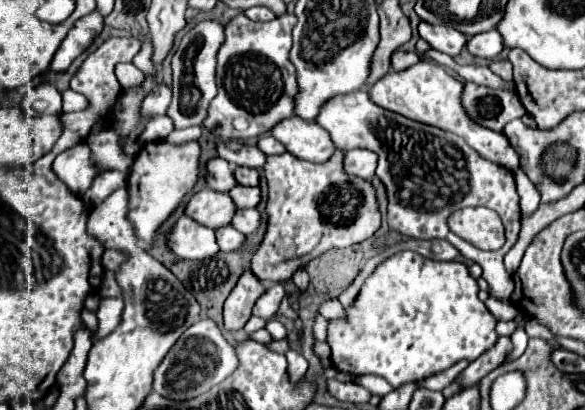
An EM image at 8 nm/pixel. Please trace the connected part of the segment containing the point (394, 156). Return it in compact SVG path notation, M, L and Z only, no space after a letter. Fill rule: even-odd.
M366 90L338 94L326 100L316 122L330 134L336 148L368 148L378 154L378 178L388 190L390 230L410 238L442 238L456 246L464 258L482 266L482 278L488 282L488 294L496 300L508 300L514 290L512 276L504 270L502 258L514 246L520 230L520 202L514 174L498 164L482 158L462 138L440 128L420 124L384 110L370 102ZM466 206L486 206L494 210L506 230L506 242L494 252L480 250L462 240L446 226L448 214Z

